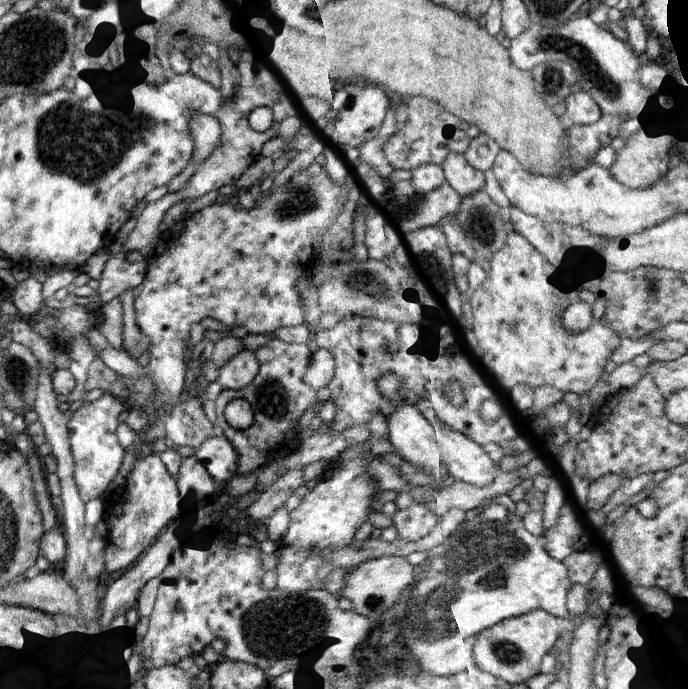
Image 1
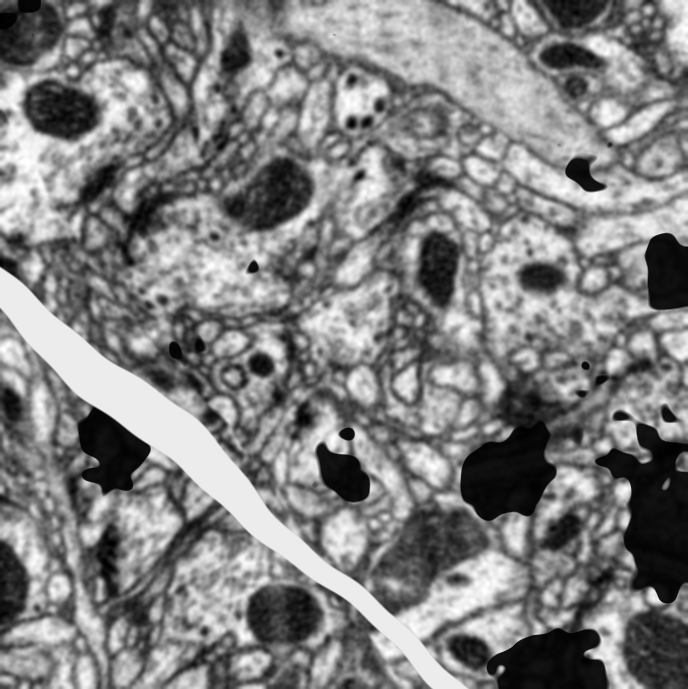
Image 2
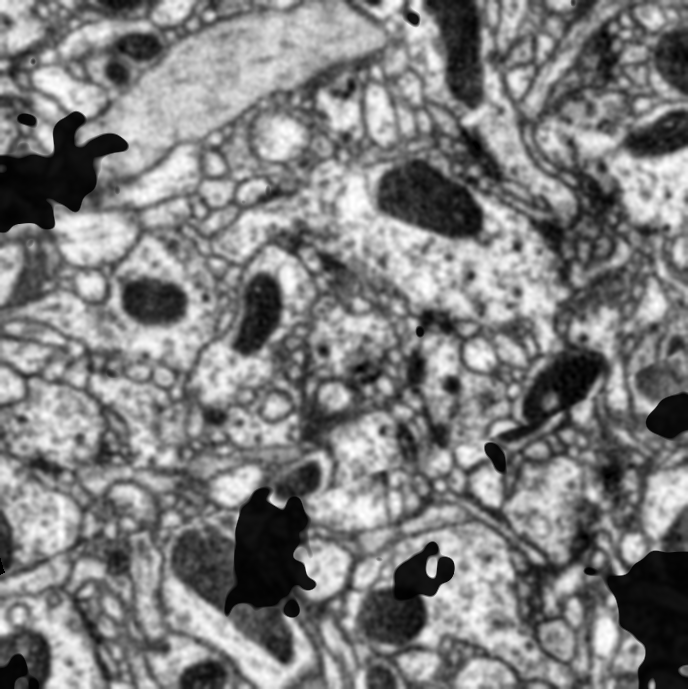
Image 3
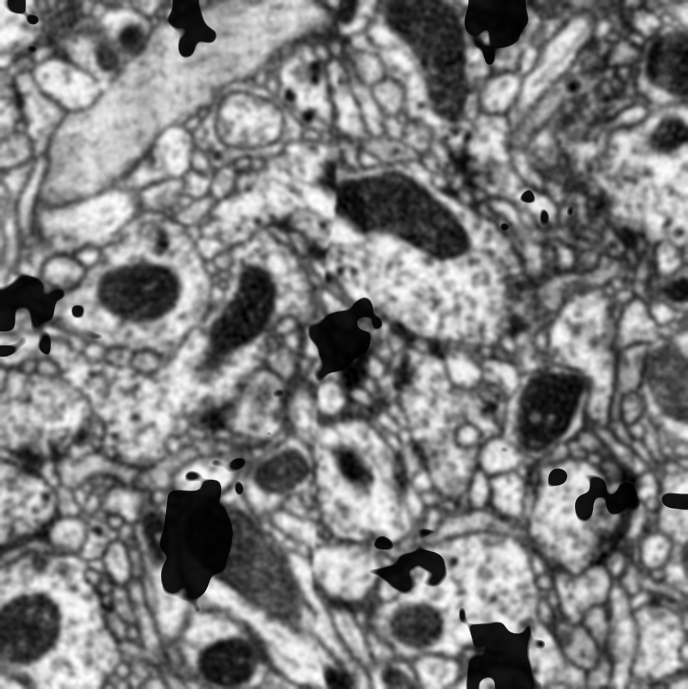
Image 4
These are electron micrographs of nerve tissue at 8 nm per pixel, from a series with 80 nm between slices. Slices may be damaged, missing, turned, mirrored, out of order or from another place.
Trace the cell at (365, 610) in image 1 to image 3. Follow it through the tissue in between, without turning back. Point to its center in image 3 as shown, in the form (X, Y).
(318, 569)

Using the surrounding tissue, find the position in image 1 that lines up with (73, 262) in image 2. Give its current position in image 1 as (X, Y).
(68, 279)

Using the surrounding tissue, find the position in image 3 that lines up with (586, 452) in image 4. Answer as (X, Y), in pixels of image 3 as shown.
(571, 446)

